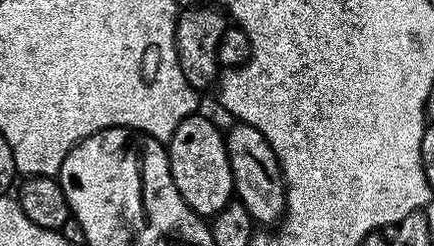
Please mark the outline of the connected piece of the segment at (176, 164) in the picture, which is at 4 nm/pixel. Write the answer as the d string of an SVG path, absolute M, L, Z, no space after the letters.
M202 112L189 114L172 132L168 143L172 180L193 210L203 216L213 216L235 197L232 168L228 164L228 152L223 131L217 130Z

